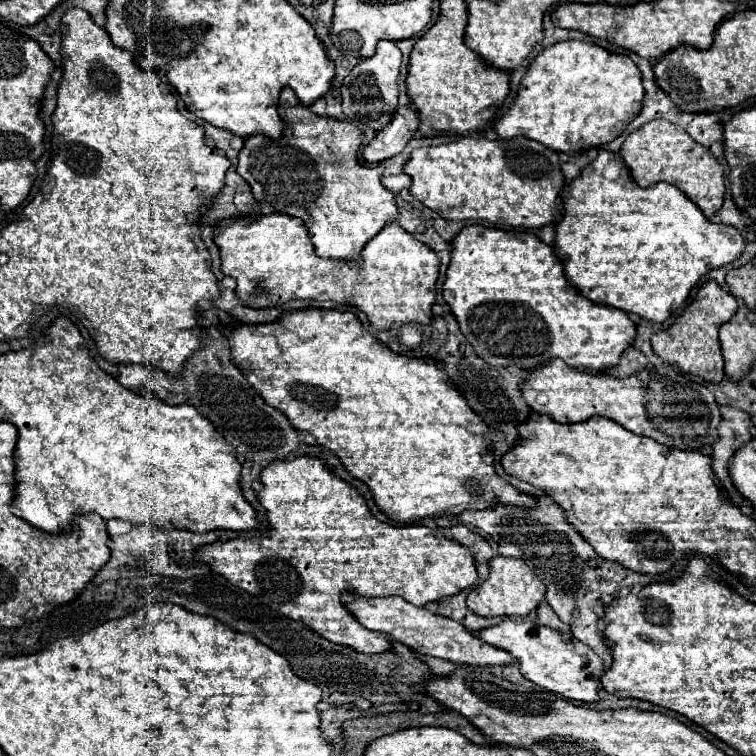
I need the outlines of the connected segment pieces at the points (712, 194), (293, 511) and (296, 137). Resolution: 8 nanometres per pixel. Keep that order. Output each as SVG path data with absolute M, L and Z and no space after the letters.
M655 119L633 131L625 139L619 153L625 165L629 167L631 177L641 187L651 187L655 183L665 181L679 187L703 211L705 217L713 217L721 209L725 195L723 169L717 159L713 159L711 151L705 151L705 147L695 143L683 127L673 125L665 119Z
M295 457L293 461L275 459L261 471L263 489L257 495L259 503L267 509L269 533L253 537L235 537L227 541L215 541L199 547L195 559L207 563L215 573L229 579L233 585L255 595L263 605L283 613L293 621L301 621L317 631L327 641L353 647L359 653L383 653L391 649L389 637L373 633L359 625L353 615L341 603L343 591L353 591L363 597L399 595L413 605L425 605L429 601L443 601L477 581L477 569L473 553L441 533L427 531L427 526L392 526L377 521L365 499L355 487L339 479L331 467L317 457Z
M285 87L279 97L279 117L283 121L283 133L279 139L271 139L263 133L255 133L245 139L243 149L239 151L237 173L251 185L255 199L277 213L287 213L299 217L315 247L315 253L325 259L345 259L359 261L361 249L373 239L389 221L397 217L395 195L381 185L381 165L365 167L357 159L357 151L363 143L363 131L345 119L321 117L309 107L301 105L297 95Z

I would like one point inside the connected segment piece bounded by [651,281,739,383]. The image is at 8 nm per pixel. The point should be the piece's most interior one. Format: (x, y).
(691, 342)

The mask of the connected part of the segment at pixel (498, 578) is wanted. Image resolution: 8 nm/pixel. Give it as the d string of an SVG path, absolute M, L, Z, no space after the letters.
M497 555L489 561L489 577L467 595L467 607L481 617L527 617L545 597L545 585L521 559Z

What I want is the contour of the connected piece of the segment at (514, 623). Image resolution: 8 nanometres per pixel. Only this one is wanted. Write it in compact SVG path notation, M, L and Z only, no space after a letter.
M505 619L497 625L481 629L477 635L489 645L509 651L511 657L519 661L521 675L537 683L539 687L563 699L597 701L599 679L603 675L603 661L571 633L559 633L531 619Z

